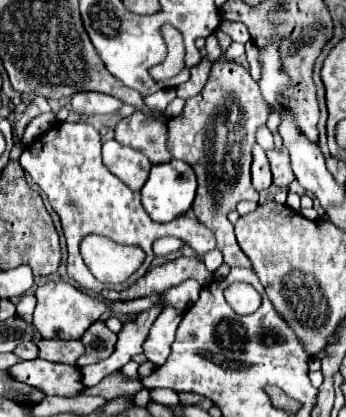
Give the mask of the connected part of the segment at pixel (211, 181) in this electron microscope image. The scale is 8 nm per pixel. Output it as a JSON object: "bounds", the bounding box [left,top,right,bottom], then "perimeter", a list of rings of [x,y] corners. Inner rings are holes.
{"bounds":[167,28,271,268],"perimeter":[[[219,28],[215,30],[215,36],[221,44],[221,56],[213,64],[209,82],[205,84],[203,92],[195,98],[189,98],[179,116],[167,120],[167,146],[173,158],[189,162],[189,166],[195,168],[199,188],[193,200],[193,212],[197,220],[215,234],[217,248],[221,250],[225,262],[231,268],[253,268],[251,260],[243,254],[235,240],[233,224],[227,220],[227,214],[235,210],[237,202],[257,202],[259,198],[259,192],[251,184],[251,150],[257,144],[255,134],[261,126],[267,126],[271,110],[269,104],[261,98],[259,86],[251,78],[249,70],[235,60],[225,58],[225,50],[231,44],[231,38]]]}

